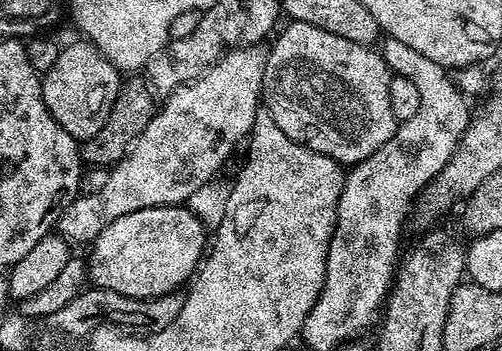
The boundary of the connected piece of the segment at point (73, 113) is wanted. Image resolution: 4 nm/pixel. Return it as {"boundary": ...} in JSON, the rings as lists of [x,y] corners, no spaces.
{"boundary":[[[76,39],[62,48],[59,59],[41,77],[41,98],[47,111],[78,143],[84,143],[103,131],[107,115],[119,95],[123,77],[90,41]]]}

